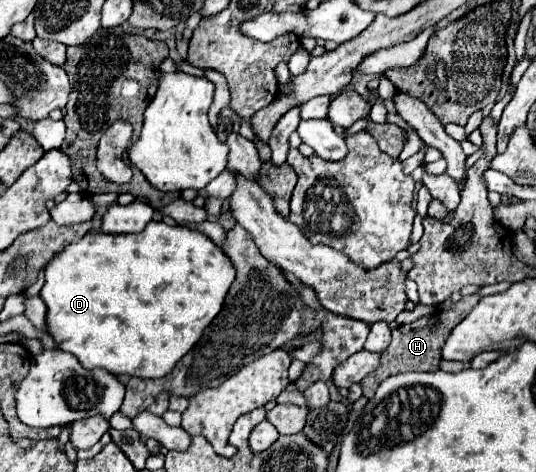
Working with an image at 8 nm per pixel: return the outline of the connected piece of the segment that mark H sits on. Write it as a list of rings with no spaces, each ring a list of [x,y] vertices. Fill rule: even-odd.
[[[468,295],[458,299],[450,311],[436,311],[430,317],[422,317],[410,325],[402,325],[402,327],[394,327],[392,329],[392,343],[388,345],[386,351],[382,351],[382,361],[380,367],[366,375],[360,383],[364,389],[364,397],[372,399],[372,395],[376,393],[376,387],[392,375],[404,373],[404,371],[436,371],[440,365],[440,347],[446,343],[448,335],[452,333],[452,329],[472,311],[472,307],[480,301],[478,295]]]

